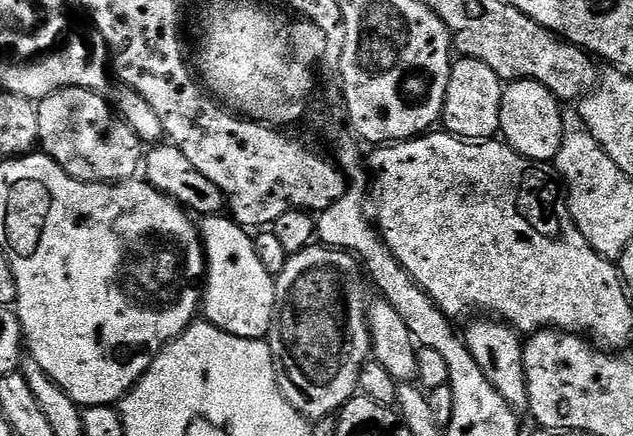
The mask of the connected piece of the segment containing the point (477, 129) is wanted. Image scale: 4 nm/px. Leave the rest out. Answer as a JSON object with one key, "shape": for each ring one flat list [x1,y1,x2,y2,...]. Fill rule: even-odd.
{"shape":[[459,57,450,67,448,92,444,100,442,117,440,119,445,133,454,135,463,140,490,140,501,131,502,121,502,79,484,64,475,58]]}

